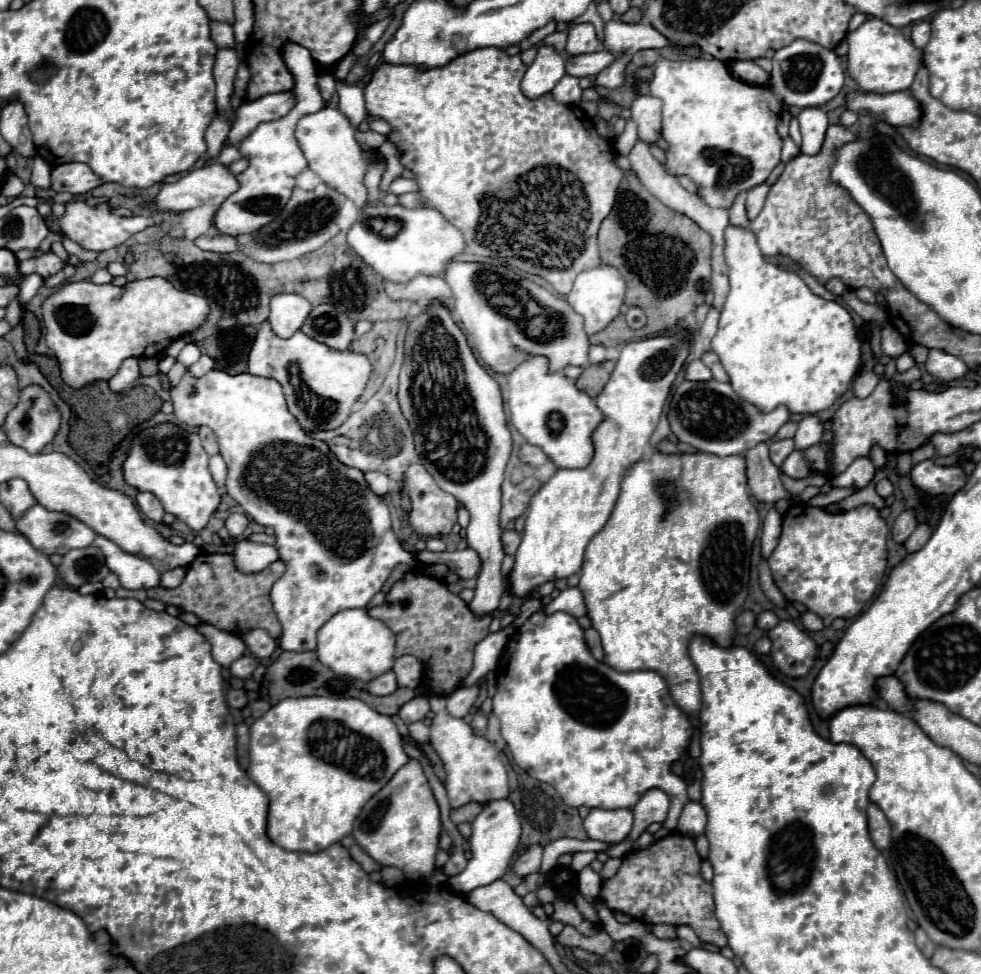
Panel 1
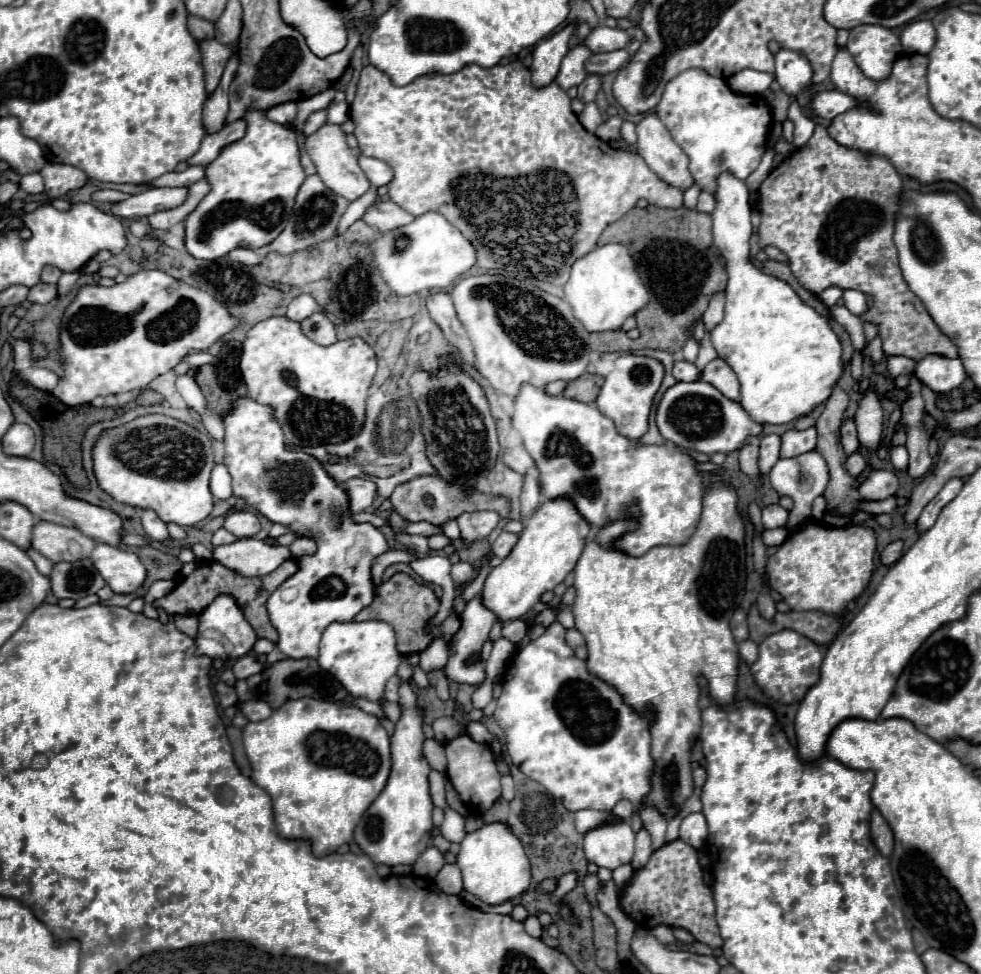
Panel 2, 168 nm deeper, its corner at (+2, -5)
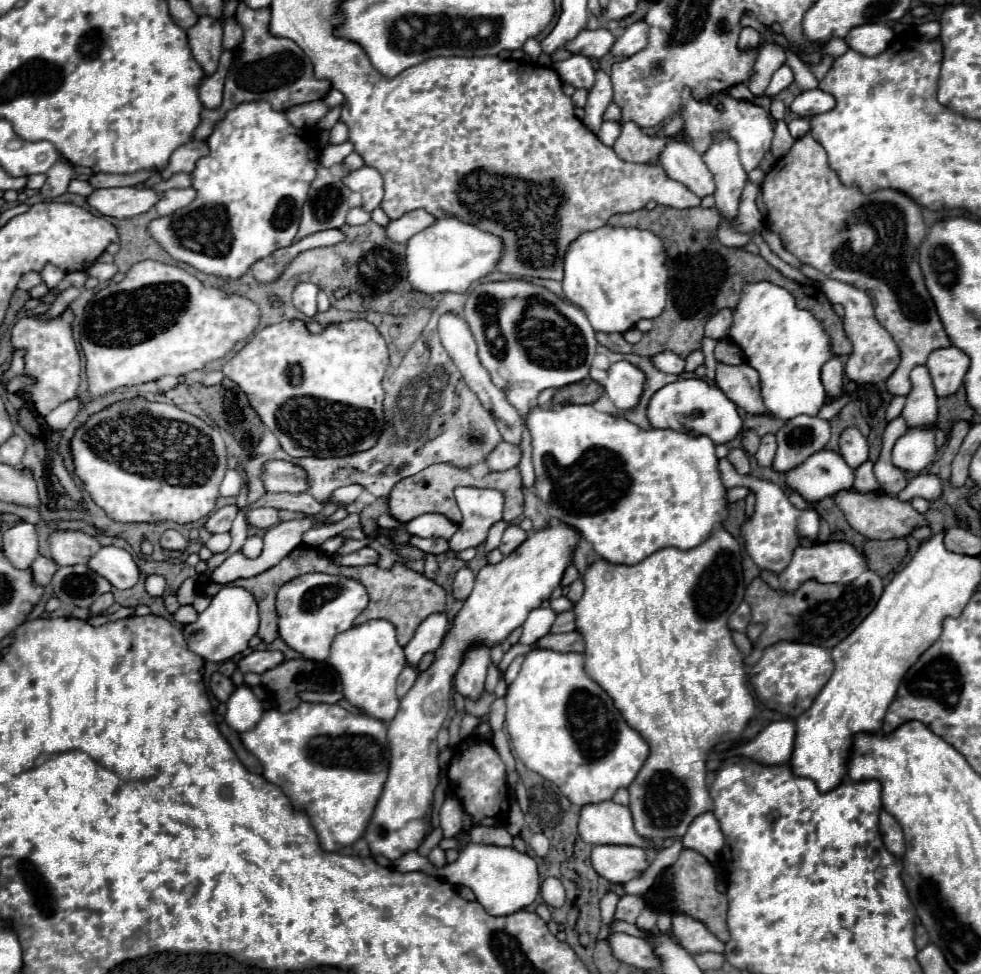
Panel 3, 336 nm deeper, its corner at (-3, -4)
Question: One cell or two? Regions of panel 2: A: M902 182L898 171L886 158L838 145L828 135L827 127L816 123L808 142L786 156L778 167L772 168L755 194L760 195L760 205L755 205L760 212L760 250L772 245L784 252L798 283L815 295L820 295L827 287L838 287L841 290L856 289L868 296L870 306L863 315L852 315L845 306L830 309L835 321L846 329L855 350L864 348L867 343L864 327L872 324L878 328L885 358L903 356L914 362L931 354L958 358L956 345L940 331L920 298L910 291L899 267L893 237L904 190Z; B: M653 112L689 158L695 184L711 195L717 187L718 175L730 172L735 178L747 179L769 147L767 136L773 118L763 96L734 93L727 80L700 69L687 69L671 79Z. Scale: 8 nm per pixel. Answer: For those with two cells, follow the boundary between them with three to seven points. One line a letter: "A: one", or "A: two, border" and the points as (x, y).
A: one
B: one

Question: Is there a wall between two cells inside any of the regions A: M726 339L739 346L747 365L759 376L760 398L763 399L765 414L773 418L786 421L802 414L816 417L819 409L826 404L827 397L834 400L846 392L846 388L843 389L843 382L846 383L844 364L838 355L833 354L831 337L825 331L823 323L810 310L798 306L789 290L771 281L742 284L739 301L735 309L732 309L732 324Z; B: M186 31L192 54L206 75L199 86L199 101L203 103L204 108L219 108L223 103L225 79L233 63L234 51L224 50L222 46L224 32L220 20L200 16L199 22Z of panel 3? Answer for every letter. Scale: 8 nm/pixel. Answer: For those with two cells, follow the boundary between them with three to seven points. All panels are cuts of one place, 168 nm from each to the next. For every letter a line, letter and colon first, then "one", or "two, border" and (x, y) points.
A: two, border (833, 354), (822, 366), (820, 374), (822, 386), (828, 396)
B: two, border (224, 50), (218, 59), (215, 71), (206, 76)

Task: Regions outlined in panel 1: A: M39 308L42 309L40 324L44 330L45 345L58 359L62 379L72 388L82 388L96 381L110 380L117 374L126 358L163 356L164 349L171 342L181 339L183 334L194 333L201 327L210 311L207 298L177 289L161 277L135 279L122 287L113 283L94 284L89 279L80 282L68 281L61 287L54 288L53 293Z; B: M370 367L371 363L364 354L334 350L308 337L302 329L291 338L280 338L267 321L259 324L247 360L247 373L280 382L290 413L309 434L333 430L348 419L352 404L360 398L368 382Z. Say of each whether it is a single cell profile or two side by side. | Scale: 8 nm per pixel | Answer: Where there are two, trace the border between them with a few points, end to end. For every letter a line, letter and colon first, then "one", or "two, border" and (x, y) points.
A: one
B: one

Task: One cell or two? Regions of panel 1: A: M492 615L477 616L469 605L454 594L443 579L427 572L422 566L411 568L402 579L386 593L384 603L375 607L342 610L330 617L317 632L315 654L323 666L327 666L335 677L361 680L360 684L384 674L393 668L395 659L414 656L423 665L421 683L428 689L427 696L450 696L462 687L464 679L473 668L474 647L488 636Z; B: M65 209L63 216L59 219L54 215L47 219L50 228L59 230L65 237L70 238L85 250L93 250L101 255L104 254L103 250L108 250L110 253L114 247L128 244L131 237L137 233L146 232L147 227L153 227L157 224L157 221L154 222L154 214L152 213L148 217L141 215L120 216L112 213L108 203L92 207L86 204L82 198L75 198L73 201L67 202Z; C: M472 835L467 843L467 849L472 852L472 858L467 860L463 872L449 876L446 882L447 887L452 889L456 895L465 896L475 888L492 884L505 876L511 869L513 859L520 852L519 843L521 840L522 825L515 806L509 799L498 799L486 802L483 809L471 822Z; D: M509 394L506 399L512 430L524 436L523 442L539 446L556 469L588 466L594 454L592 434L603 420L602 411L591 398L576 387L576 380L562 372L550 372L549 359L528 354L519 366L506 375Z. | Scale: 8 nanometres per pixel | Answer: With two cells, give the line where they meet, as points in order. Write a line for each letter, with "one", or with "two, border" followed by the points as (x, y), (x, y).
A: two, border (368, 608), (367, 612), (379, 619), (394, 634), (393, 656), (395, 658)
B: one
C: one
D: one

